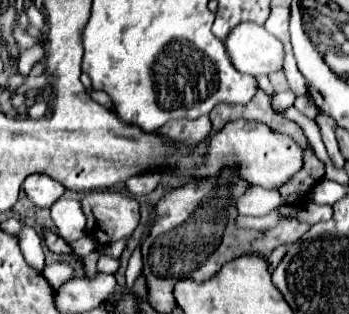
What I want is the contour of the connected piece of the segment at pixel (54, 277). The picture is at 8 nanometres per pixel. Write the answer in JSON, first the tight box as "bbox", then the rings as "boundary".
{"bbox":[43,264,73,286],"boundary":[[[51,264],[51,266],[45,266],[43,276],[47,278],[47,282],[49,282],[51,286],[59,286],[59,284],[63,284],[67,278],[73,276],[73,270],[71,270],[71,266],[67,266],[67,264]]]}

